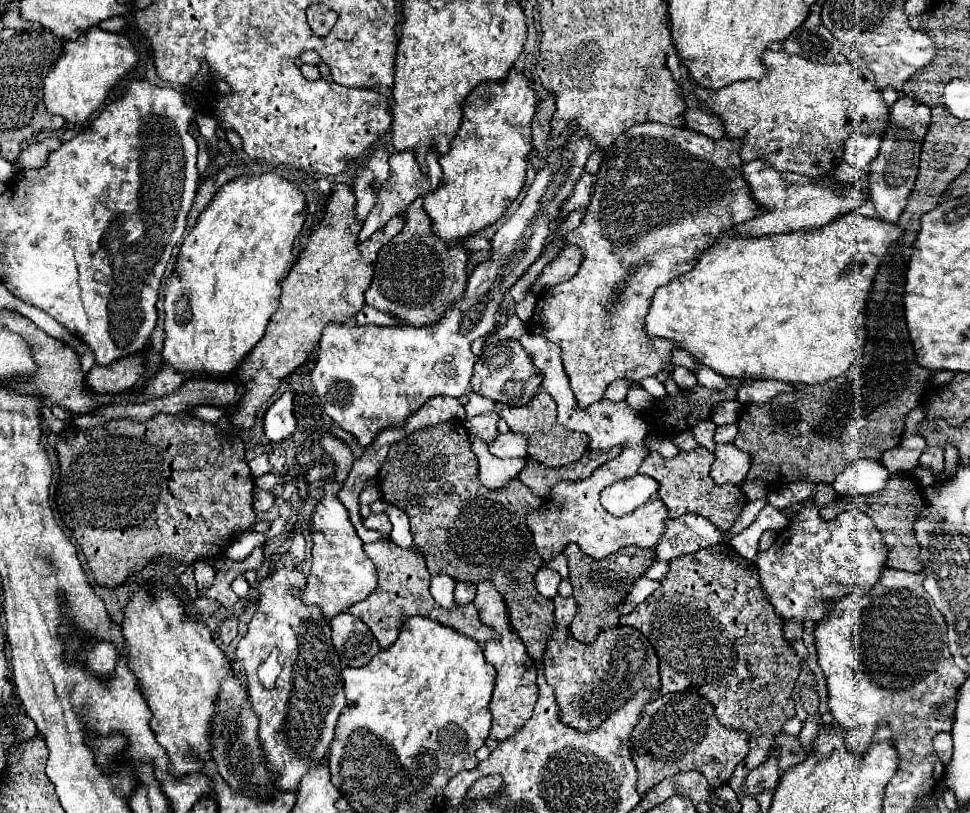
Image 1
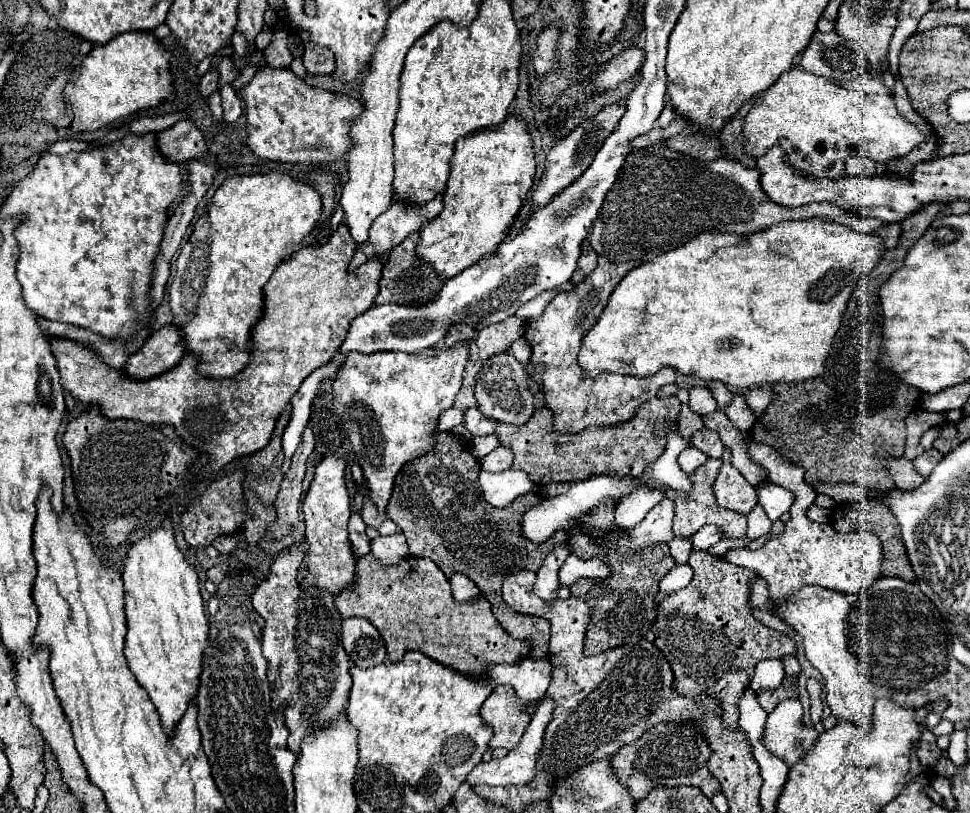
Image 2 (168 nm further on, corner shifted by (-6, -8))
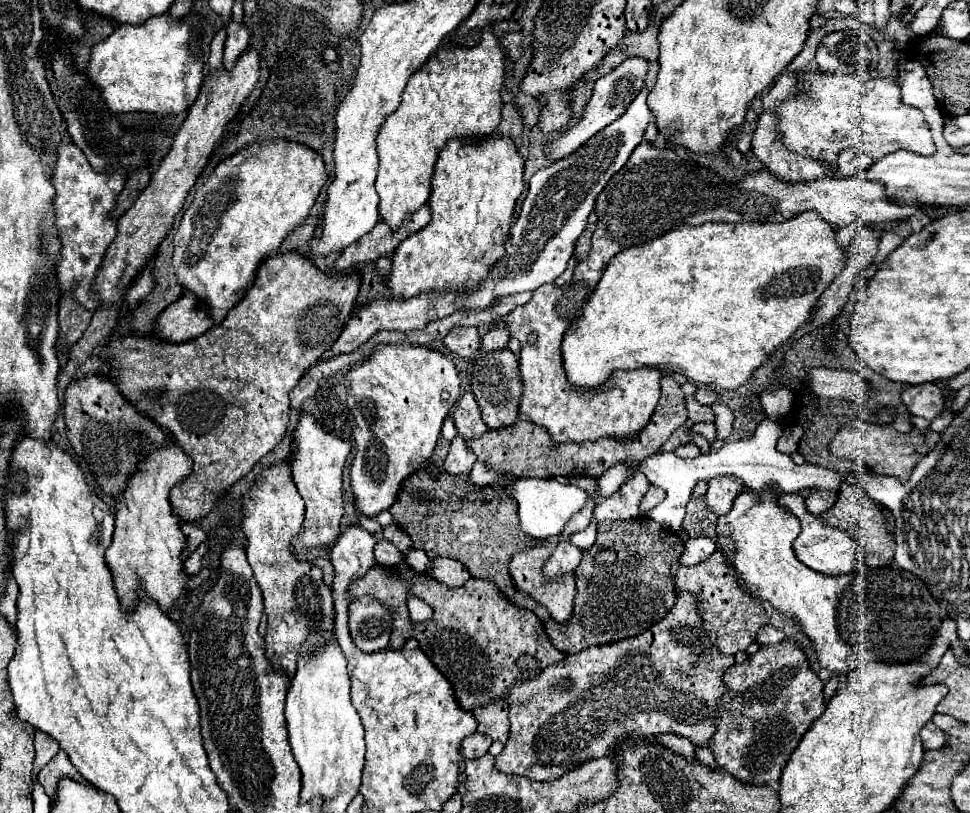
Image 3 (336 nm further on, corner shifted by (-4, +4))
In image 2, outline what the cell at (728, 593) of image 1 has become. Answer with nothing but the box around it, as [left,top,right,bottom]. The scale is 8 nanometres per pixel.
[646,551,796,729]

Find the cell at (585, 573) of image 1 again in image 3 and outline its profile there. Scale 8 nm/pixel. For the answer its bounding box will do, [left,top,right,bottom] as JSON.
[546,517,684,655]

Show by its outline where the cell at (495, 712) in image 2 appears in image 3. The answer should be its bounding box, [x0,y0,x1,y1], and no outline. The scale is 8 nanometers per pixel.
[474,701,508,743]

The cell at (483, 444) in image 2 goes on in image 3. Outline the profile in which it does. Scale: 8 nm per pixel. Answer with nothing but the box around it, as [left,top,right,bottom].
[444,437,476,475]

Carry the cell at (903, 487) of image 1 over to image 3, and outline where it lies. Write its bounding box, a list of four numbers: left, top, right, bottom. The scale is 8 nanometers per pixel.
[820,485,894,567]

